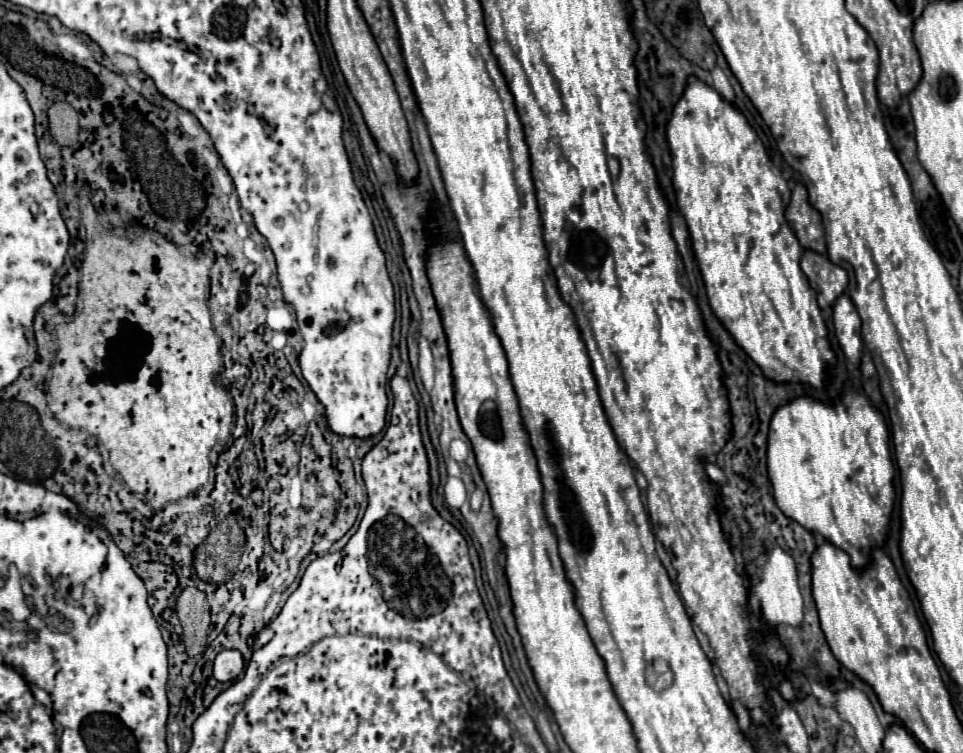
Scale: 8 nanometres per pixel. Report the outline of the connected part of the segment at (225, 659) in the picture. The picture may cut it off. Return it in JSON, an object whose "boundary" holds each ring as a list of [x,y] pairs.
{"boundary":[[[224,649],[214,659],[214,677],[218,681],[232,681],[244,671],[242,653],[236,649]]]}

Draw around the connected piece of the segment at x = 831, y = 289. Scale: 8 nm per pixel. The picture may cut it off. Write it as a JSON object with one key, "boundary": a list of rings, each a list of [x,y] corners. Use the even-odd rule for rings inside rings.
{"boundary":[[[810,249],[804,251],[800,267],[810,281],[810,287],[818,295],[820,309],[824,313],[830,313],[830,303],[834,303],[834,299],[846,291],[848,273],[842,267],[834,265],[826,255]]]}

